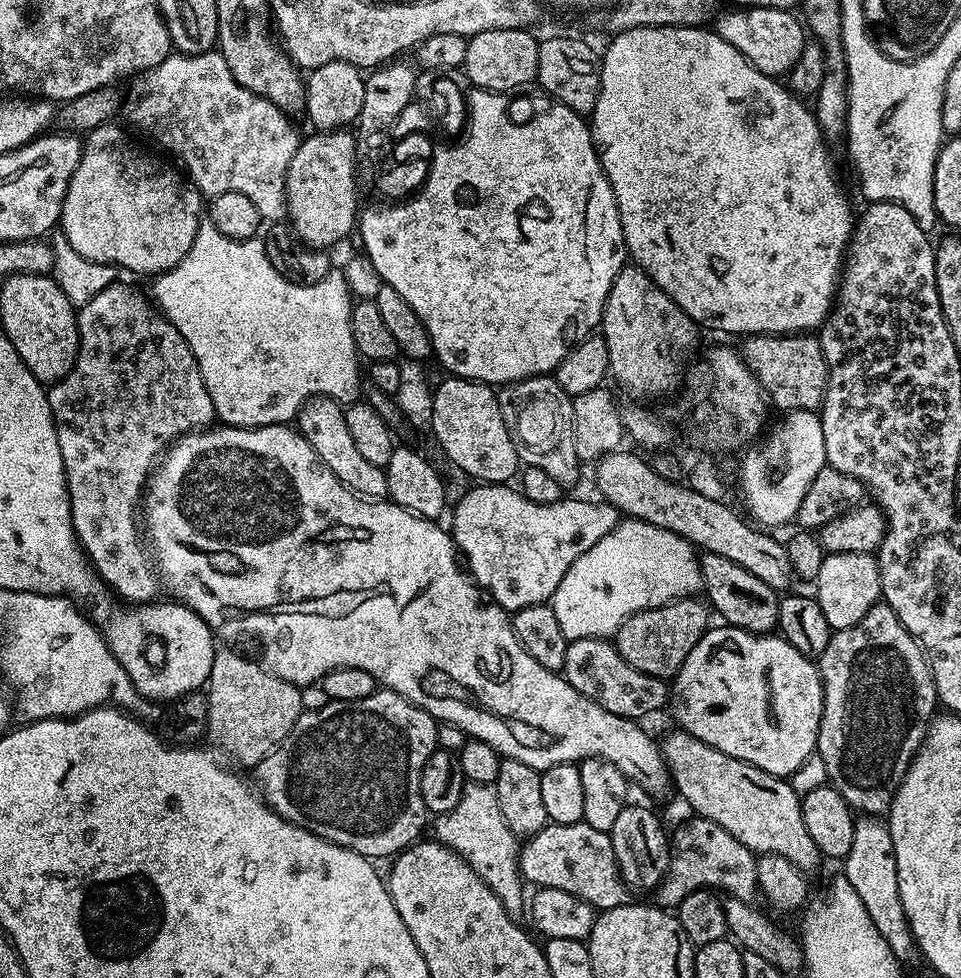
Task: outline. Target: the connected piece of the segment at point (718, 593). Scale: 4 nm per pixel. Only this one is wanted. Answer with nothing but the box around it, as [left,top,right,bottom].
[699,552,780,634]

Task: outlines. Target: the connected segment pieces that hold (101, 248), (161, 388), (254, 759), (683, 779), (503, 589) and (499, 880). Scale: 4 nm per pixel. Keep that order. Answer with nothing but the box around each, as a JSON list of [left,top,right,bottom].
[[59,122,202,278],[47,282,216,602],[207,651,305,766],[662,730,822,870],[450,482,622,613],[434,781,526,923]]

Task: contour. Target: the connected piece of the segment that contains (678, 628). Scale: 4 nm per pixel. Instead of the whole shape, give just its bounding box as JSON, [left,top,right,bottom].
[614,600,699,678]

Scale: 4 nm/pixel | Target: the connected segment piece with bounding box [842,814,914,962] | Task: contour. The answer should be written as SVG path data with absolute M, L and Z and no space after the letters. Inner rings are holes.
M860 814L855 817L856 829L854 842L850 842L850 850L843 857L842 874L858 890L858 898L862 898L862 906L866 906L866 914L870 914L870 922L878 926L878 934L886 938L886 946L895 954L896 959L907 962L914 956L914 941L908 919L904 916L902 898L898 890L898 866L894 854L894 842L890 838L890 830L883 819L872 814Z

